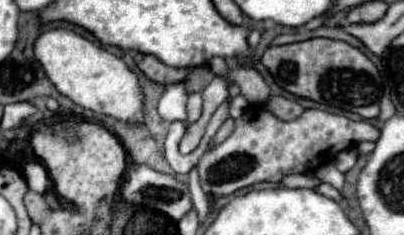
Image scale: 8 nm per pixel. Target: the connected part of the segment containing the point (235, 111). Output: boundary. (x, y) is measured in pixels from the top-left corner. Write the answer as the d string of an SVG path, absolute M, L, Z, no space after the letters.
M235 96L235 98L231 100L231 110L229 110L229 116L231 116L231 118L239 118L247 106L249 106L249 102L247 102L243 96Z

